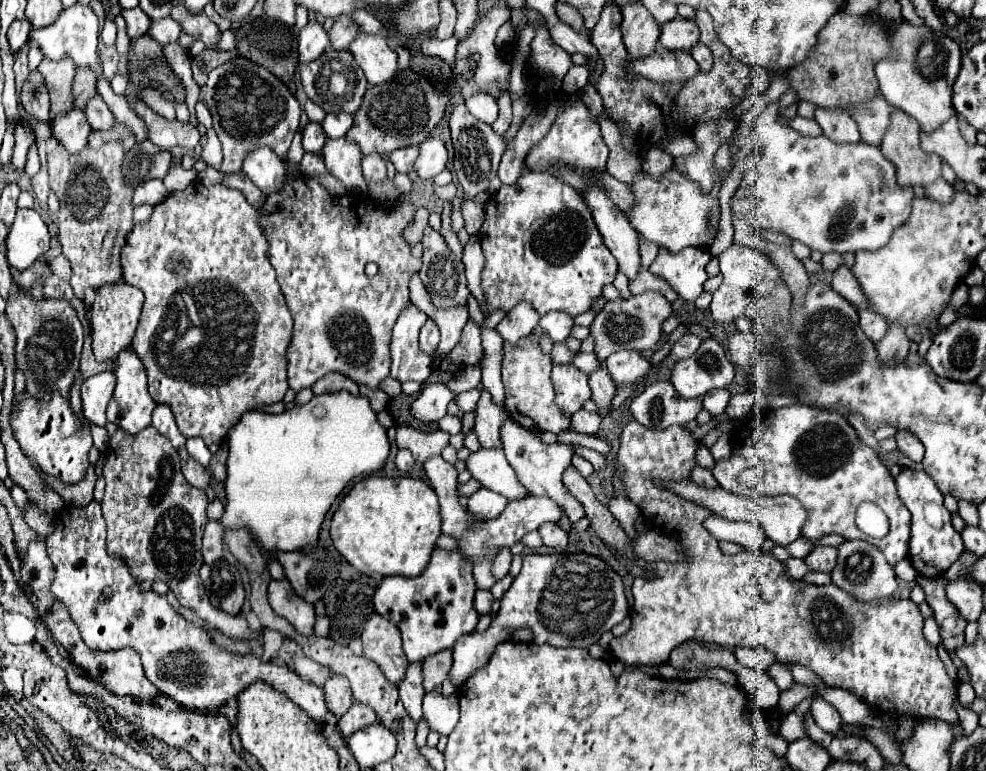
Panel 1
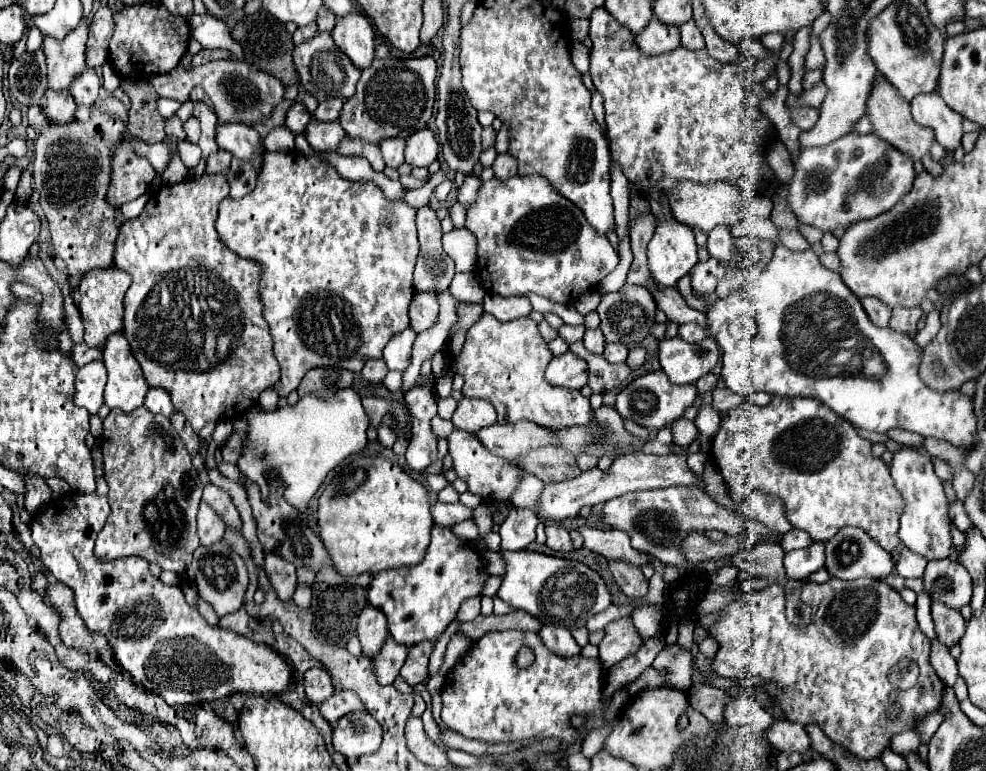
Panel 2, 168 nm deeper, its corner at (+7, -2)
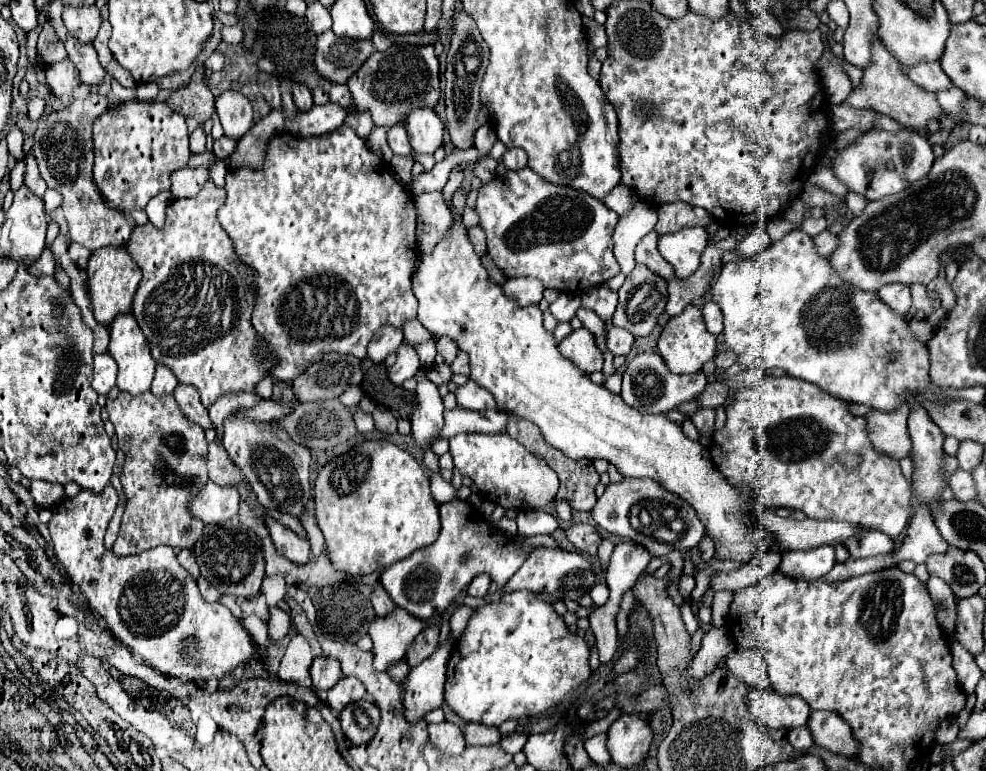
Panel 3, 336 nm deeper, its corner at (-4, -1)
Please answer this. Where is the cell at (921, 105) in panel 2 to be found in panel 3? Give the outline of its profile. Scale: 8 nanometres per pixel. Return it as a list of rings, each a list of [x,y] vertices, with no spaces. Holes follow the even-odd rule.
[[[924,61],[914,67],[902,67],[902,69],[914,83],[924,87],[926,91],[940,91],[950,85],[950,77],[944,75],[940,61],[932,61],[932,63]]]

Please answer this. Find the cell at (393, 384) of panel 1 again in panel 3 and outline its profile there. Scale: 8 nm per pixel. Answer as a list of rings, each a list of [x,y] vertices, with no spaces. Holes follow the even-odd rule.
[[[384,325],[376,331],[374,339],[368,345],[368,355],[372,357],[374,363],[380,363],[386,359],[388,353],[392,353],[394,349],[398,349],[398,345],[404,341],[402,329],[396,329],[392,325]]]

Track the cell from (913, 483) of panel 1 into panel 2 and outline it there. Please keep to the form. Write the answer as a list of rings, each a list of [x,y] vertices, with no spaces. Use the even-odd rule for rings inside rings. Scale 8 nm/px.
[[[899,448],[889,466],[891,478],[905,500],[905,512],[901,516],[901,526],[897,538],[901,546],[913,550],[927,560],[943,560],[951,556],[951,518],[947,514],[949,502],[943,492],[941,480],[933,472],[929,458],[919,456],[911,448]]]

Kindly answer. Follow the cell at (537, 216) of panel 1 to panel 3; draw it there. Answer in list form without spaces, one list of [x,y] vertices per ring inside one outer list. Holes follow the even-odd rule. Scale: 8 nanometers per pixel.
[[[530,167],[498,173],[488,185],[480,189],[476,211],[480,215],[480,227],[486,231],[488,253],[506,273],[506,277],[538,277],[546,289],[584,295],[590,291],[590,287],[606,283],[620,271],[612,251],[612,229],[618,221],[618,215],[586,191],[546,183]]]

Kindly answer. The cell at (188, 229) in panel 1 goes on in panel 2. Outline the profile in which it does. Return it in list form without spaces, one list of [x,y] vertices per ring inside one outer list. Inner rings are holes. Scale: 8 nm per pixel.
[[[203,174],[199,178],[185,178],[179,184],[163,184],[163,186],[159,186],[151,194],[151,198],[149,198],[149,202],[147,202],[143,212],[137,218],[125,220],[121,224],[119,236],[117,236],[117,242],[115,242],[115,254],[113,254],[115,268],[131,274],[131,278],[133,278],[131,288],[125,294],[125,328],[123,328],[125,338],[129,340],[131,352],[133,352],[135,360],[139,362],[139,366],[143,370],[143,378],[149,384],[149,388],[167,390],[175,410],[185,416],[185,420],[191,424],[191,428],[195,432],[199,432],[209,422],[219,424],[219,422],[233,420],[237,416],[245,414],[251,408],[251,404],[255,404],[259,400],[259,394],[263,390],[267,390],[267,388],[273,388],[279,382],[279,378],[281,378],[279,364],[277,364],[277,360],[273,356],[273,340],[271,340],[271,334],[269,334],[269,324],[267,324],[267,320],[263,316],[263,302],[259,298],[259,282],[261,282],[261,276],[263,276],[263,268],[261,268],[259,262],[245,260],[239,254],[235,254],[233,250],[229,250],[223,244],[223,240],[219,238],[217,230],[215,230],[219,202],[225,200],[227,196],[229,196],[229,184],[227,184],[227,178],[221,176],[221,174],[217,174],[217,176]]]

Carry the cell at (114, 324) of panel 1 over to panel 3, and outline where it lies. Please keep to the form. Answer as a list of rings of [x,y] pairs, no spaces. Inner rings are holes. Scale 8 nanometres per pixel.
[[[100,247],[90,255],[88,261],[88,291],[94,305],[94,317],[102,325],[110,325],[118,313],[128,313],[132,309],[132,297],[142,279],[140,267],[132,261],[126,247]]]

